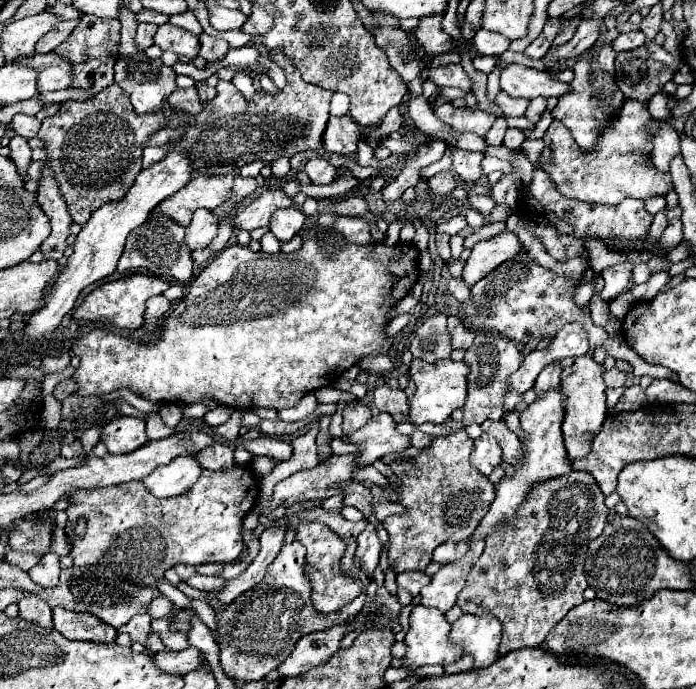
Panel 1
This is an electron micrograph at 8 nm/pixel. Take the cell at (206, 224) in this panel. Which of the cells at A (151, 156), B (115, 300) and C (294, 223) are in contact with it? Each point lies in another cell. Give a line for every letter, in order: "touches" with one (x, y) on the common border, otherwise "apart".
A: apart
B: apart
C: apart

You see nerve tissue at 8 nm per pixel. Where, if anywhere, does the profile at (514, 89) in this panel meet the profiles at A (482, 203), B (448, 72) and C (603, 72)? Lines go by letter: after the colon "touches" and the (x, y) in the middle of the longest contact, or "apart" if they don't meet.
A: apart
B: apart
C: touches (567, 92)

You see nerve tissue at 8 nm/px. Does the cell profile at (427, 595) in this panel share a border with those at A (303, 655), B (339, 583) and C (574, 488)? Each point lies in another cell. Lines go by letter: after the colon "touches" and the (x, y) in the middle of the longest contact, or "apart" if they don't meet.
A: apart
B: apart
C: touches (470, 570)

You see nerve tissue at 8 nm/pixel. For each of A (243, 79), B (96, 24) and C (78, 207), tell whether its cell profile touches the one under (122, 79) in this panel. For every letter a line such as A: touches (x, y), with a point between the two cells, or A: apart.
A: apart
B: touches (113, 69)
C: touches (132, 103)

